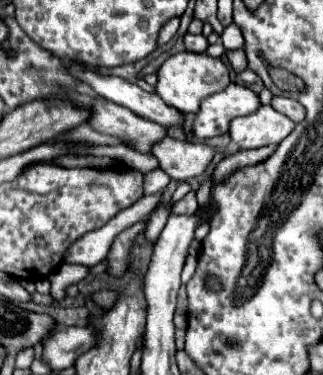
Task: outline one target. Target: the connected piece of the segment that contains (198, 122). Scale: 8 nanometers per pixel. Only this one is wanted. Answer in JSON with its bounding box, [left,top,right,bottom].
[192,84,260,140]

